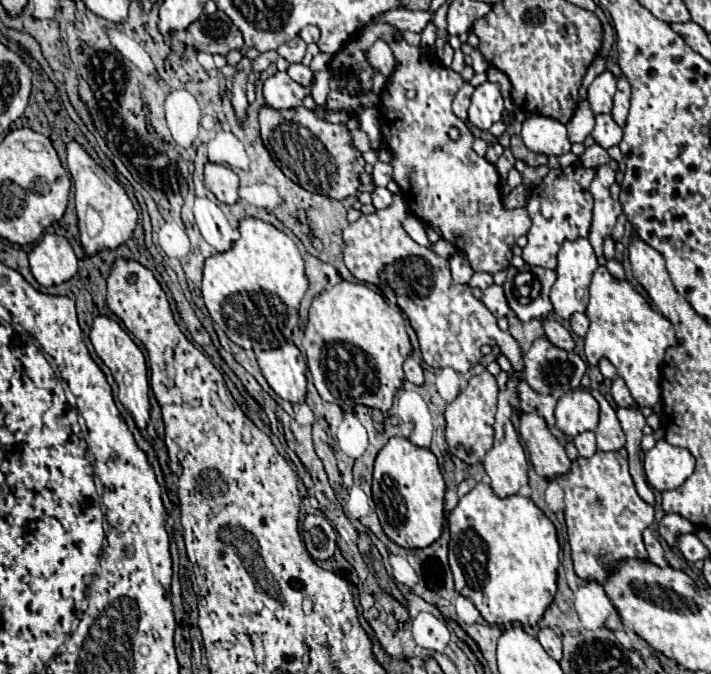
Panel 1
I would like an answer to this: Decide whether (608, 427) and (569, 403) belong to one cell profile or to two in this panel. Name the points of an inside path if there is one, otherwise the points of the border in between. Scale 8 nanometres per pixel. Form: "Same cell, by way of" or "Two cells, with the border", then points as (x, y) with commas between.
Two cells, with the border (575, 390), (589, 391), (599, 402), (600, 419), (595, 432)

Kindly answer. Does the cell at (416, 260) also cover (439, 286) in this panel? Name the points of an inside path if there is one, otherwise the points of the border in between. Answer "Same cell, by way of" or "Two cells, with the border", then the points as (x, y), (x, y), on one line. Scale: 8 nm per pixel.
Same cell, by way of (439, 283)

